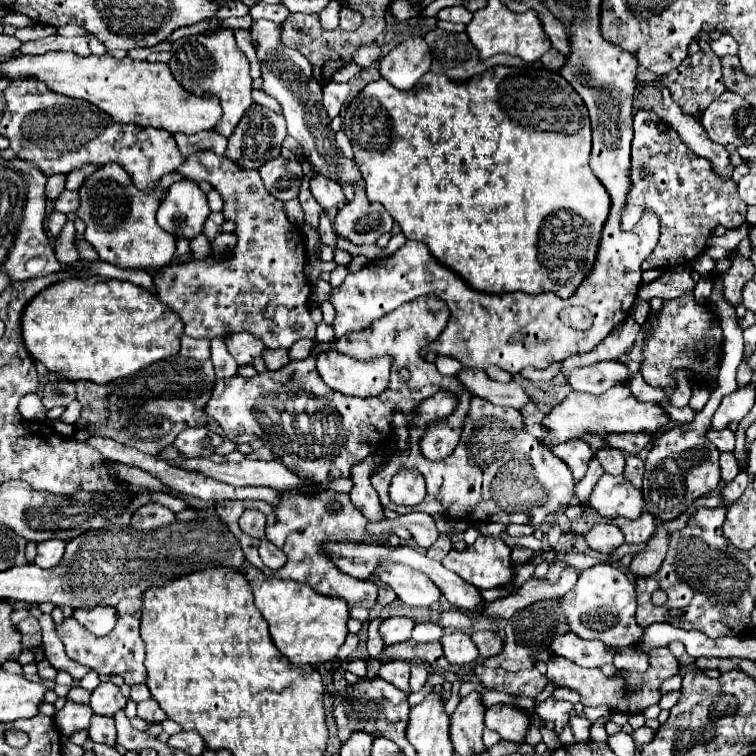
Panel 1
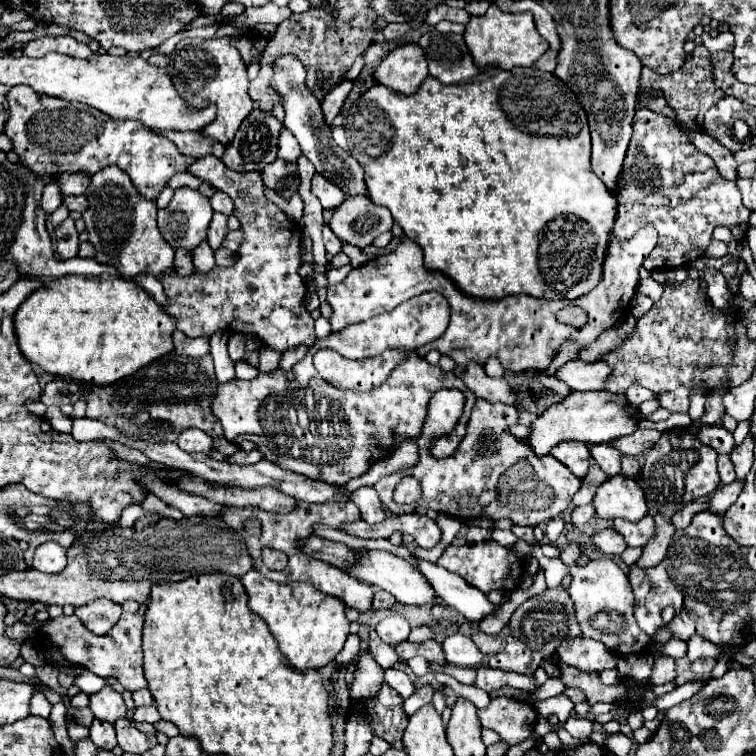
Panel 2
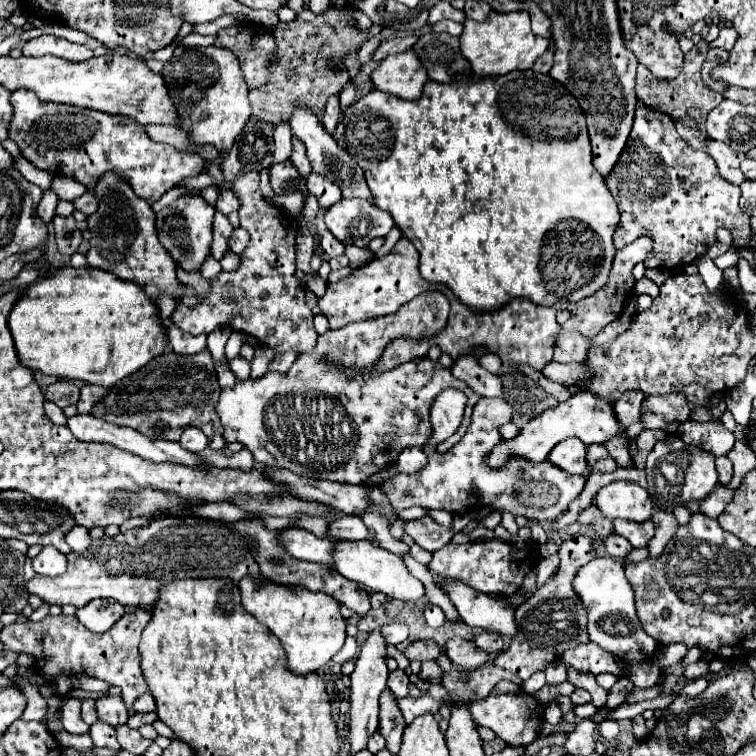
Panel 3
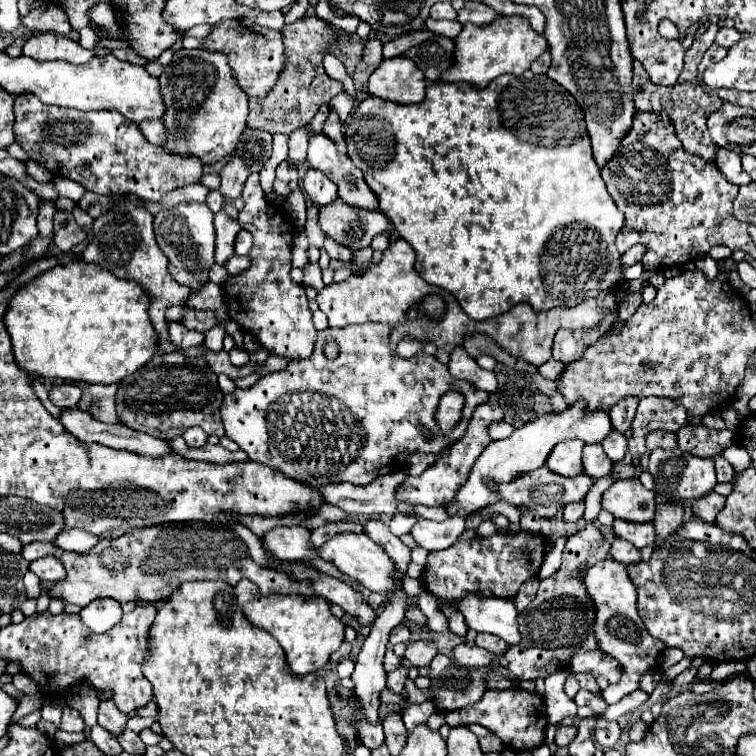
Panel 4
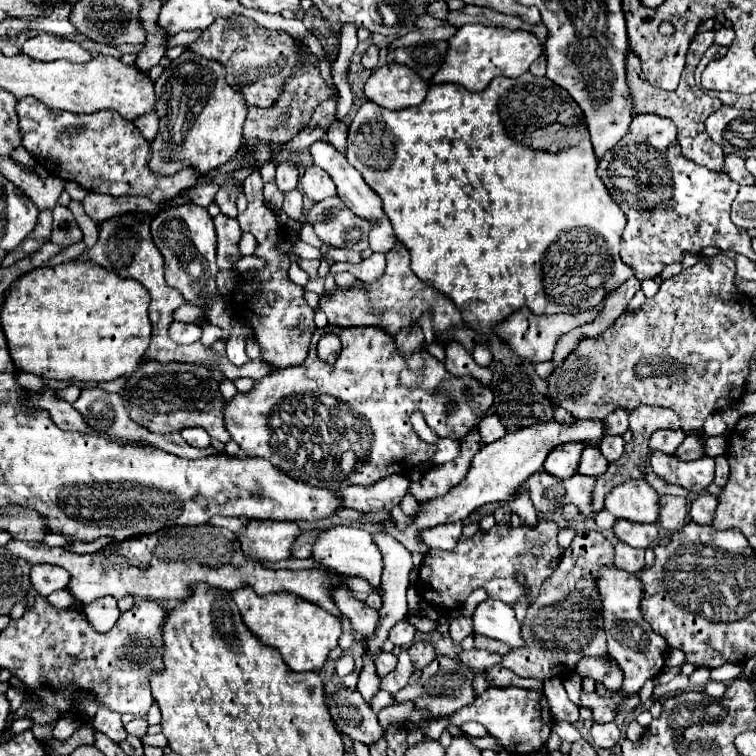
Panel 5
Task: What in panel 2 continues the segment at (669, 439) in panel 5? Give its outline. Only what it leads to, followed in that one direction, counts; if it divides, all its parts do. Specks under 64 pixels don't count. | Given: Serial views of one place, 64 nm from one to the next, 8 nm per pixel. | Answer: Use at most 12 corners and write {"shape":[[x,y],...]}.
{"shape":[[636,430],[612,444],[630,456],[644,454],[660,430]]}

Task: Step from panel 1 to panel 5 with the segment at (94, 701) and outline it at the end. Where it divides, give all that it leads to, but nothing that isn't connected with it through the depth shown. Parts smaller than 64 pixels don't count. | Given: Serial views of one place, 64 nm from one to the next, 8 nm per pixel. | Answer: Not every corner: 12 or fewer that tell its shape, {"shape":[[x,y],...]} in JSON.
{"shape":[[100,706],[92,726],[116,744],[126,740],[120,714]]}

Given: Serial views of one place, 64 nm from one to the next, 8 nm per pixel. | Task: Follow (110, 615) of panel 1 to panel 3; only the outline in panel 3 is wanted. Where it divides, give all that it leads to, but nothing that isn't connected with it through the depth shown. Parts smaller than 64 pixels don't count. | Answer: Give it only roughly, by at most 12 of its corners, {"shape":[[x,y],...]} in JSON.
{"shape":[[110,598],[92,600],[76,612],[96,634],[122,618],[124,606]]}

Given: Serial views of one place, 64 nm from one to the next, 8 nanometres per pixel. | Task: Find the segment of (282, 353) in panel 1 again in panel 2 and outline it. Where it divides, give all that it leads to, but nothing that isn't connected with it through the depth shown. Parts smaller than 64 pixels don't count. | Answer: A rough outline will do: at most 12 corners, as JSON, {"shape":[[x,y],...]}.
{"shape":[[262,346],[258,350],[260,374],[278,368],[280,352]]}

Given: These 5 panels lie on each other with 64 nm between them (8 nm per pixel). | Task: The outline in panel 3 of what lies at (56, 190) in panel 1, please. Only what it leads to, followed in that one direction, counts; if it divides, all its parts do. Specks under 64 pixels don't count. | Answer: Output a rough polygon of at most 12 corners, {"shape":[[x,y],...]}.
{"shape":[[44,190],[38,216],[46,222],[52,222],[58,196],[52,190]]}

